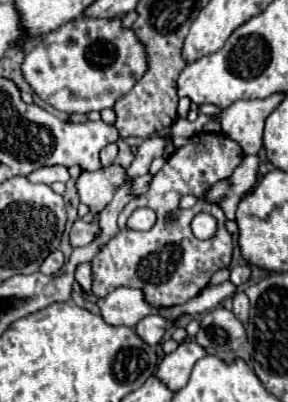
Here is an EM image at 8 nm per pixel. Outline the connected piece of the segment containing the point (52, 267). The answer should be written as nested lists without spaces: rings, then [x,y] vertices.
[[[52,251],[52,253],[48,255],[48,259],[42,263],[40,271],[42,271],[44,275],[54,275],[54,273],[58,273],[58,269],[62,269],[64,263],[66,263],[66,259],[64,259],[62,251]]]

